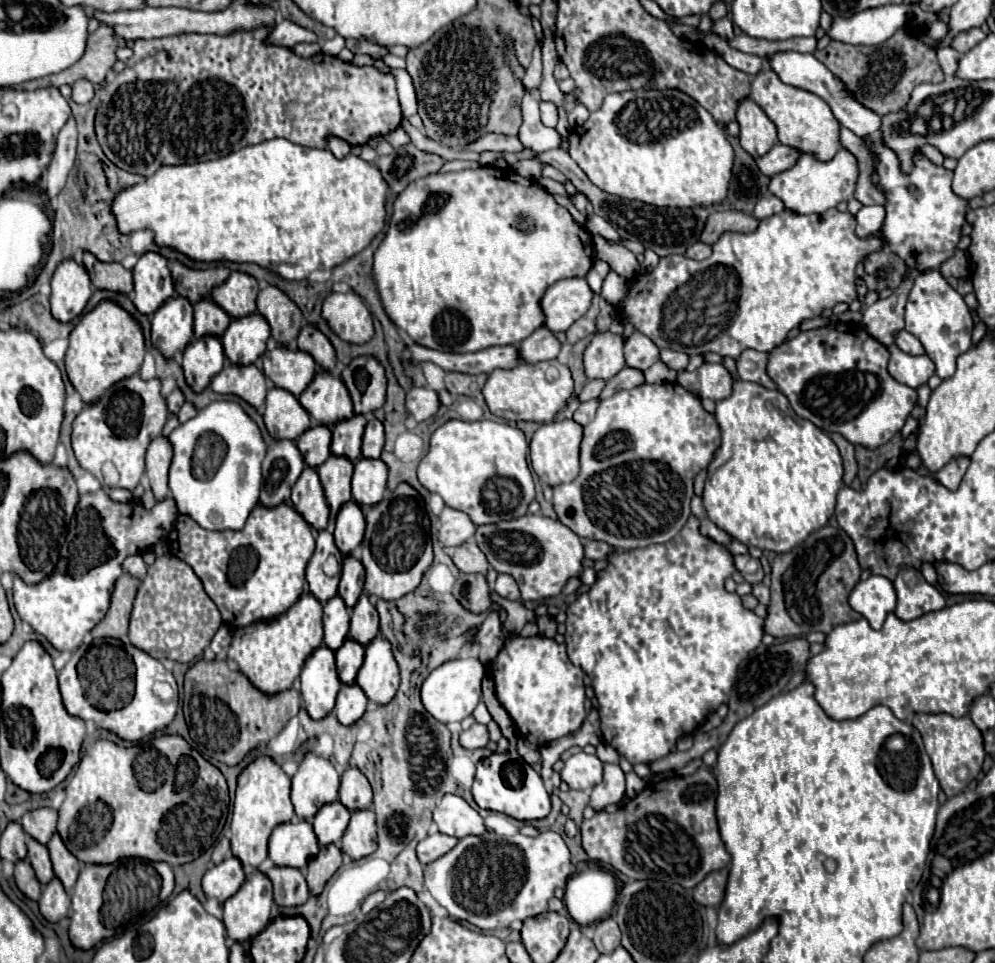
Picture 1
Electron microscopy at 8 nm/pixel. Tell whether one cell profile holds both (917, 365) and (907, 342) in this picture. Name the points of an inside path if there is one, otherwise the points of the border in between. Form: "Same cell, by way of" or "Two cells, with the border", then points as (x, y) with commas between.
Two cells, with the border (895, 343), (898, 345), (898, 348), (900, 348), (900, 350), (903, 350), (908, 354), (922, 355), (925, 353)

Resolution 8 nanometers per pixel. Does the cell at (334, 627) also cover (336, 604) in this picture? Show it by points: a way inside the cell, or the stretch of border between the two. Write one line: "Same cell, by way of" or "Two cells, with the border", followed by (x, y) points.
Same cell, by way of (335, 616)

